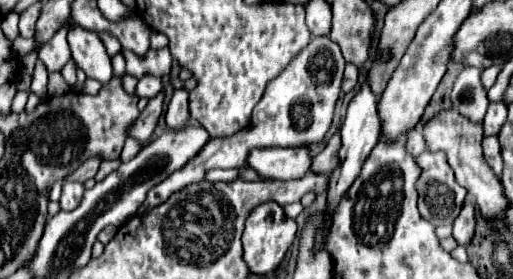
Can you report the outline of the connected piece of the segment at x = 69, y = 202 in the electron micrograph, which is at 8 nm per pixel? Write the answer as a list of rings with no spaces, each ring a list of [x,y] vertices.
[[[64,181],[62,185],[62,197],[60,197],[60,207],[62,209],[76,209],[78,201],[84,195],[84,185],[80,181]]]

